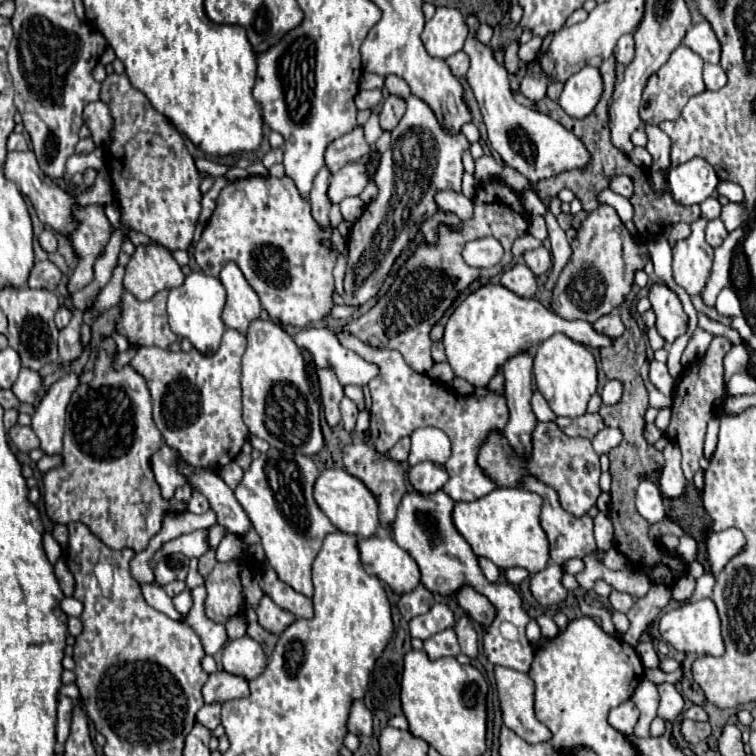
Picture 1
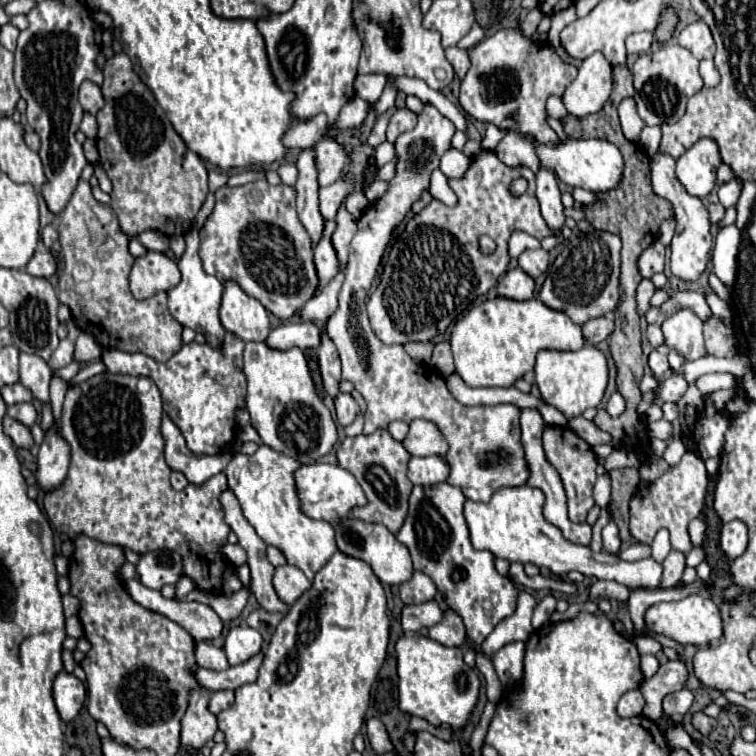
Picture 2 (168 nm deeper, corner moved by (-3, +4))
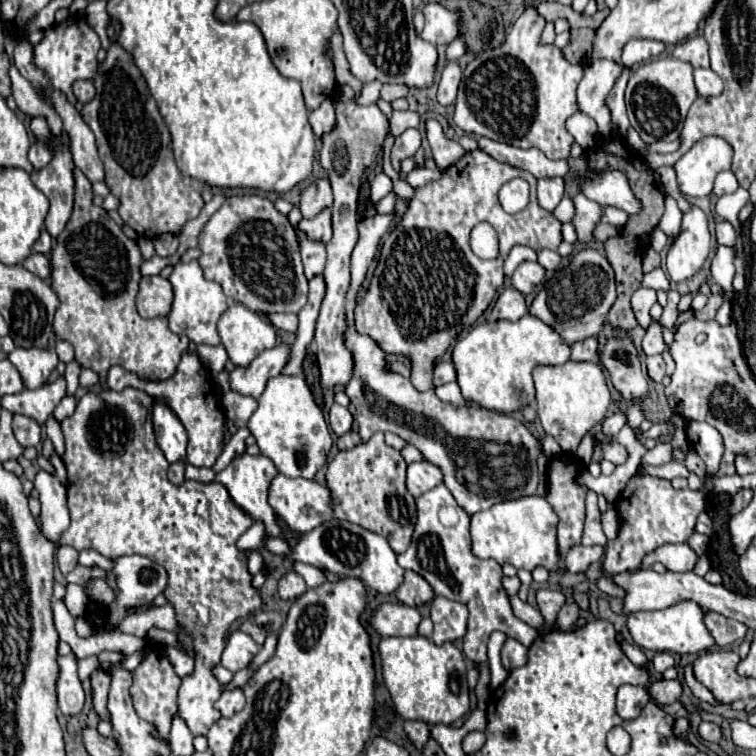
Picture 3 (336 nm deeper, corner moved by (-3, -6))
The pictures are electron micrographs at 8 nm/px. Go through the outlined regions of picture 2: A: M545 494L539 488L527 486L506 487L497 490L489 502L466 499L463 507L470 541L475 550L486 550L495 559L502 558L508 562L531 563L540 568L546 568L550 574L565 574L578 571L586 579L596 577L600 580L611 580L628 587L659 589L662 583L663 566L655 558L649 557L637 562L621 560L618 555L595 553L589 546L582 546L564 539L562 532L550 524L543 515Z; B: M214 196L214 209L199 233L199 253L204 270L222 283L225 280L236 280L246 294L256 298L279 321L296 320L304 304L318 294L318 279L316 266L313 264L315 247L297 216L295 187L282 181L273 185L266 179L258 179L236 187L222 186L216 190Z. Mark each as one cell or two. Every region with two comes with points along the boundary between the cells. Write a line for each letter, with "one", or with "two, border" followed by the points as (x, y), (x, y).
A: one
B: one

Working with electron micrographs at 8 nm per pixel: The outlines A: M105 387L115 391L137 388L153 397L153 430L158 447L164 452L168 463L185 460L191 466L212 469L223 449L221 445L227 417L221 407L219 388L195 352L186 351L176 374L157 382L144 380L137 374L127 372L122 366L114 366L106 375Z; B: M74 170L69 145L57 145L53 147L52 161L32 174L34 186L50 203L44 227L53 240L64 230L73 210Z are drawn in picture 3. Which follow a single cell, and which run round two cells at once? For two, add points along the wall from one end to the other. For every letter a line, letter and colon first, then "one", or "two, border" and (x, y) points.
A: two, border (153, 398), (162, 398), (185, 429), (187, 437), (185, 459)
B: one

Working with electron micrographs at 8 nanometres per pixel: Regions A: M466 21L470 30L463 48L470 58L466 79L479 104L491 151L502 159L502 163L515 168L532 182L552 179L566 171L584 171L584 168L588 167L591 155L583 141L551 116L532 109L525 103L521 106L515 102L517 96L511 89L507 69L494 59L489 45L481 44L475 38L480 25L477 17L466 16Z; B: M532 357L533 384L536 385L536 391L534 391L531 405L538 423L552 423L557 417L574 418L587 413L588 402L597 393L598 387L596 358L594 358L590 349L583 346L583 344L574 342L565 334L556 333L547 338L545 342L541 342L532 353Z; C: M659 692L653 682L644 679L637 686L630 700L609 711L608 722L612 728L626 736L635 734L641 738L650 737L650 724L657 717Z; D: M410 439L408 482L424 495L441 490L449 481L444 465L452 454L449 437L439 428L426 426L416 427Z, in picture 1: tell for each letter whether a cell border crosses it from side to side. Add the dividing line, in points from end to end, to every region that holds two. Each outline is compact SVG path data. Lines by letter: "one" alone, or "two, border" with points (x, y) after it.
A: one
B: two, border (536, 391), (540, 393), (548, 407), (557, 416)
C: two, border (631, 699), (639, 713), (633, 727), (634, 733)
D: two, border (443, 465), (423, 460), (410, 466)

